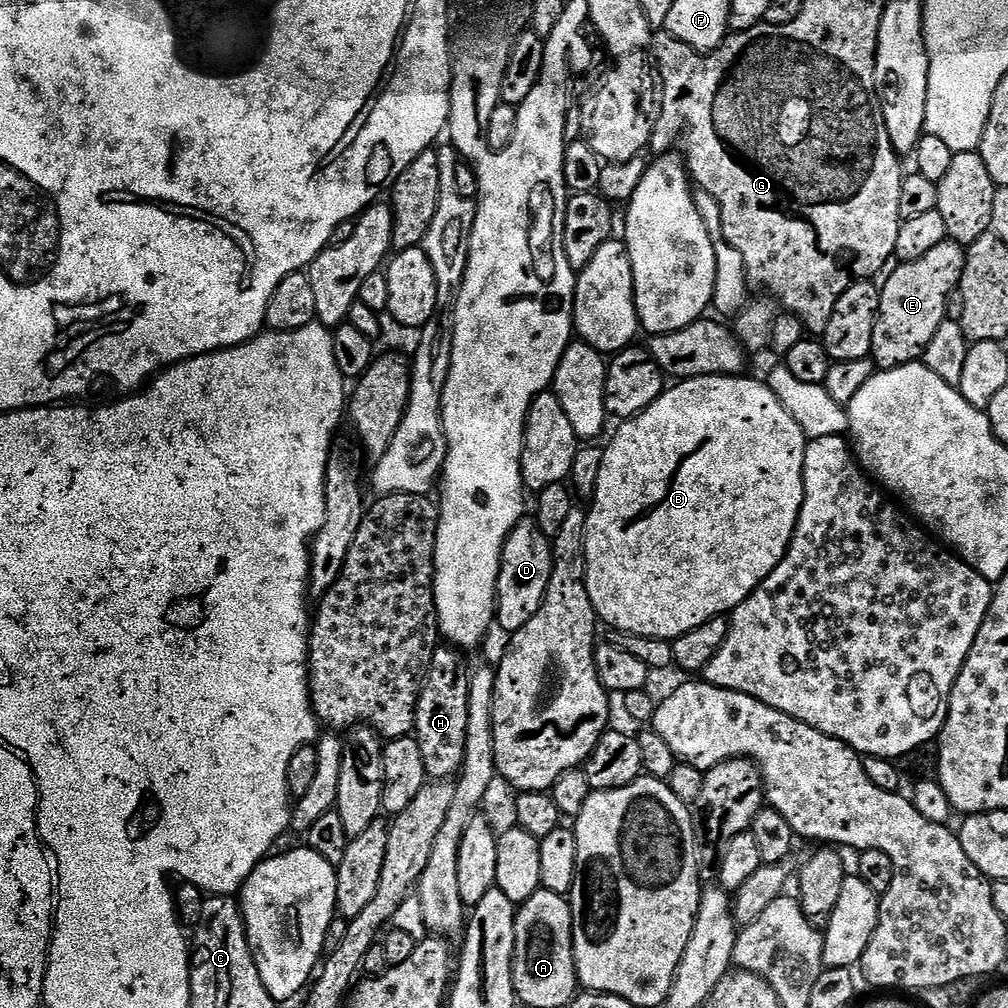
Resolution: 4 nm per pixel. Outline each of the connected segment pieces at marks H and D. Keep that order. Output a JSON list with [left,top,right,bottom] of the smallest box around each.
[[414,646,469,781],[495,519,552,634]]

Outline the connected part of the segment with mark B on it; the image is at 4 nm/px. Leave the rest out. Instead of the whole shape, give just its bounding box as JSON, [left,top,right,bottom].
[584,375,806,640]

